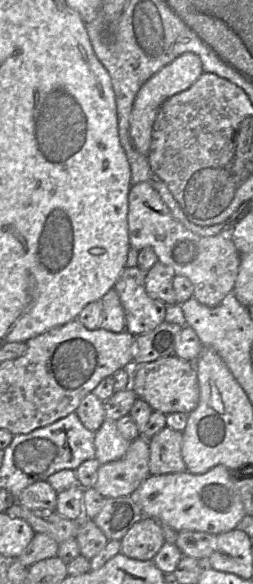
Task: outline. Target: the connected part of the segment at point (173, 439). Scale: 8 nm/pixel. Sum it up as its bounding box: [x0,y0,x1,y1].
[148,426,186,475]

